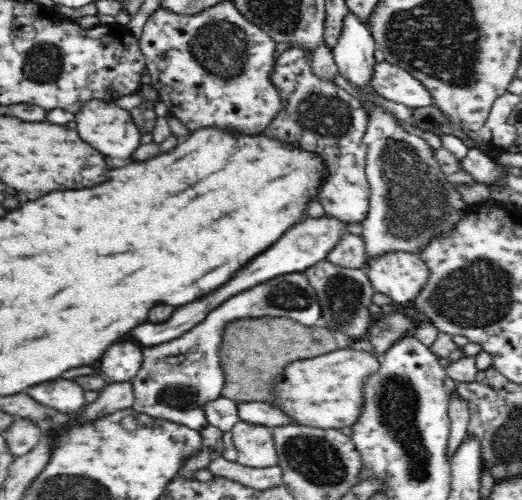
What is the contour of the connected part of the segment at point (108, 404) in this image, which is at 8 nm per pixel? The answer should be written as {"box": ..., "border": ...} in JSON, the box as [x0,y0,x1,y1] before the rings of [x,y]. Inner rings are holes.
{"box":[82,380,135,420],"border":[[[131,380],[117,383],[110,382],[104,388],[104,392],[98,394],[98,400],[88,406],[82,420],[96,418],[100,414],[108,414],[108,412],[114,412],[118,408],[131,408],[135,401],[133,390]]]}

